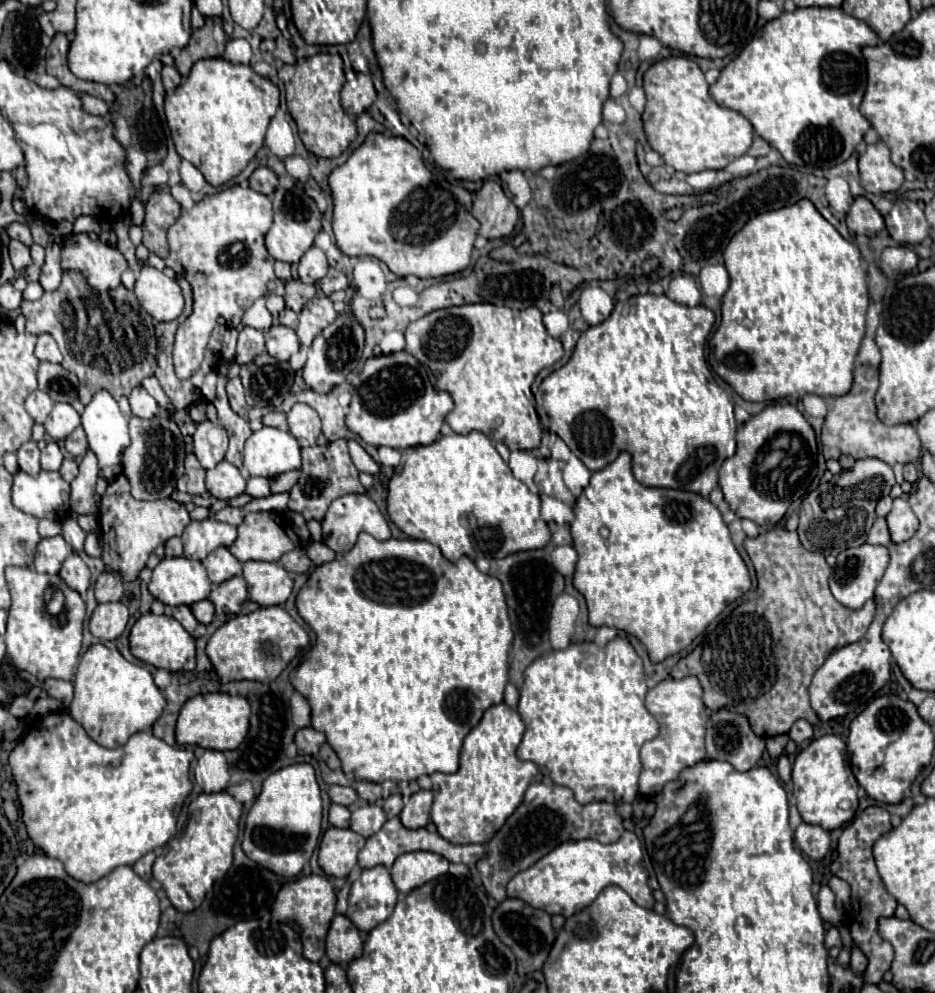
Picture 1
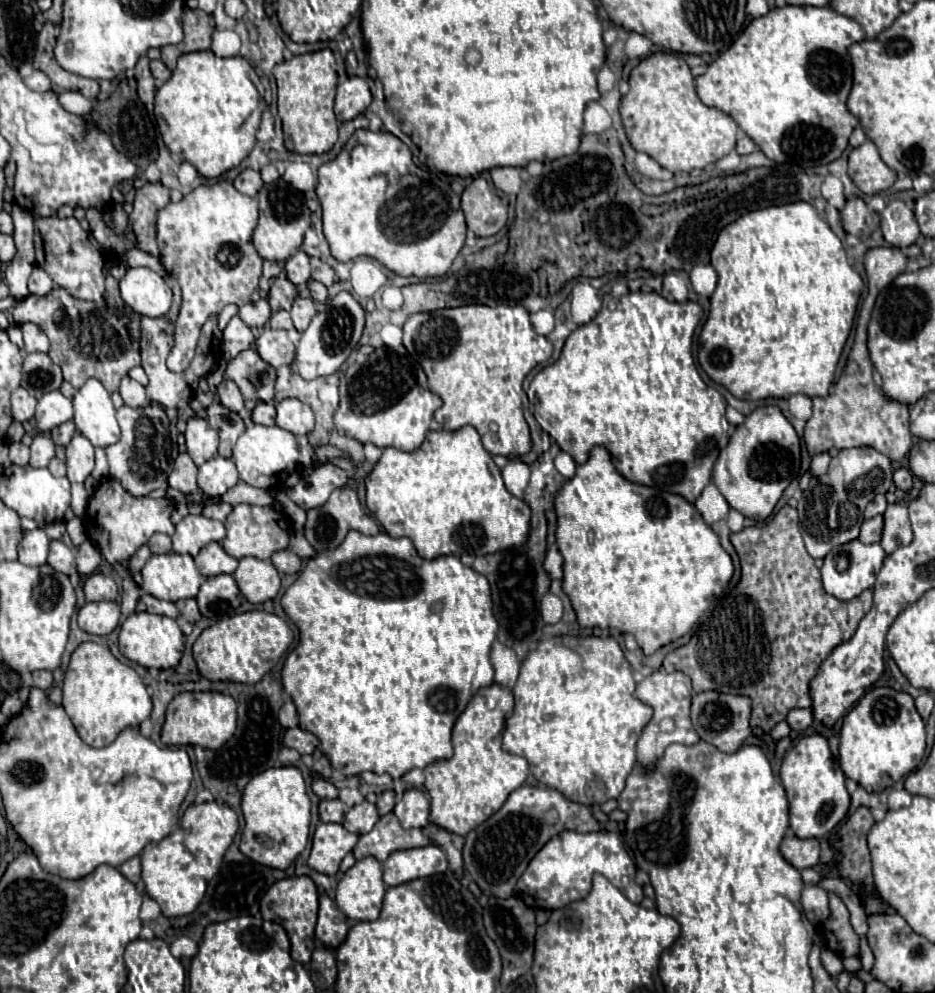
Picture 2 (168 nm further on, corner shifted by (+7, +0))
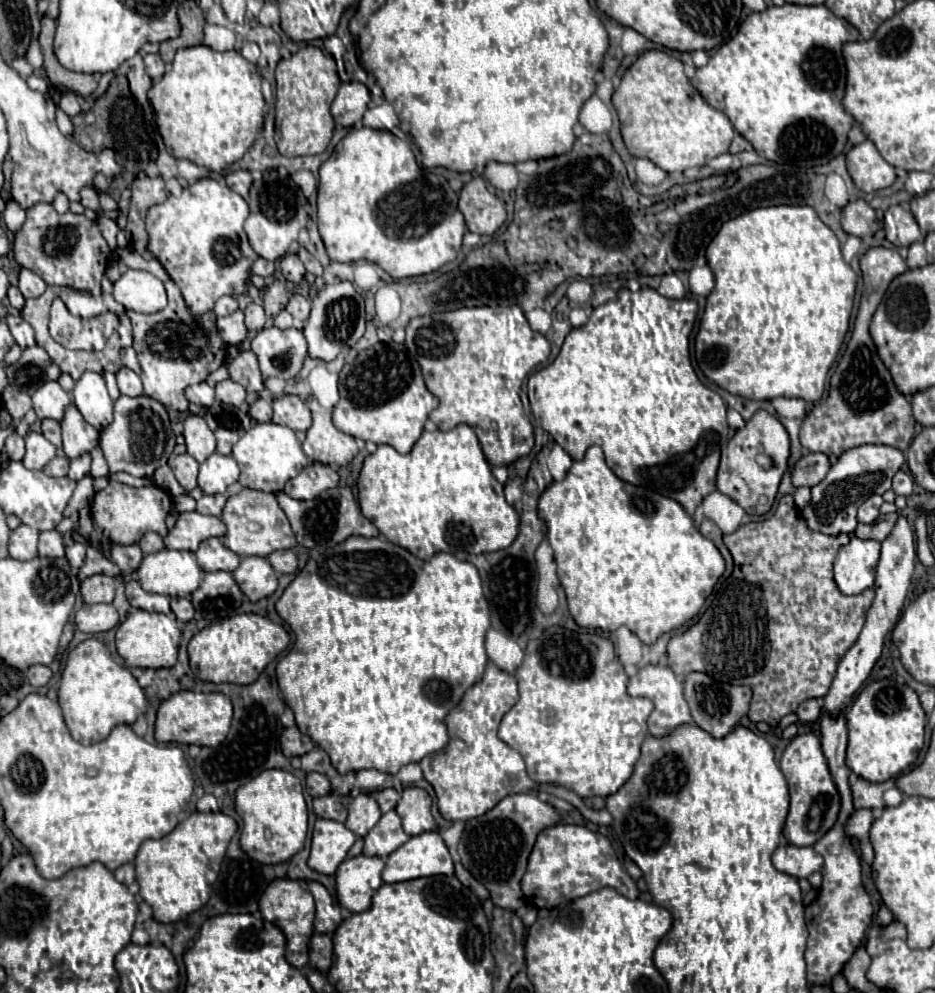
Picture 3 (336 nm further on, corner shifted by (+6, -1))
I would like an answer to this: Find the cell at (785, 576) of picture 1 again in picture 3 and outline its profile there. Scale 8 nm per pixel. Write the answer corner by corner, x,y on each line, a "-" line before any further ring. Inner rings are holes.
784,495
778,501
770,519
740,525
734,533
724,535
724,543
734,559
732,575
716,593
706,613
684,633
672,635
668,641
668,663
678,679
686,673
702,671
722,683
750,685
752,721
764,721
772,727
776,727
784,715
794,713
802,701
824,697
836,675
838,663
856,643
866,611
874,599
872,589
866,589
860,595
842,595
834,583
834,555
848,541
850,537
845,533
830,536
810,531
802,513
796,509
792,495

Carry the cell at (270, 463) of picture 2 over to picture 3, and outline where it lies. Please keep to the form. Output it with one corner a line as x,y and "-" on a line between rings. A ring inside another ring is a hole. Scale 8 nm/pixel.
256,423
246,435
234,445
234,459
240,465
238,483
248,489
258,489
266,493
280,493
288,479
298,475
306,465
306,455
302,451
296,433
290,427
276,423

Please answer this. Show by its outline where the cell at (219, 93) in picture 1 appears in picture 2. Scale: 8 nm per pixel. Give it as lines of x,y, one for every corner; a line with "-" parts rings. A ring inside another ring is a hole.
211,50
183,54
173,76
157,88
155,116
169,152
191,162
203,178
217,178
253,150
266,104
255,70
241,56
217,58

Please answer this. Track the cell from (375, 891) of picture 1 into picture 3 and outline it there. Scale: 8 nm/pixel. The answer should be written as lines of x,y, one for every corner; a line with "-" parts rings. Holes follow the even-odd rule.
358,855
344,859
336,869
336,893
340,905
352,913
366,911
382,885
382,871
384,861
380,857

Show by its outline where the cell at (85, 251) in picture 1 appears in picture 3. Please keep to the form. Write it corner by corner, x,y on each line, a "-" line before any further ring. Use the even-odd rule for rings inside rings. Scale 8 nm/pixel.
36,203
26,209
26,223
22,231
14,233
14,259
40,275
48,285
64,285
78,291
100,295
100,279
108,267
110,249
98,229
96,221
76,215
72,211
58,213
50,203

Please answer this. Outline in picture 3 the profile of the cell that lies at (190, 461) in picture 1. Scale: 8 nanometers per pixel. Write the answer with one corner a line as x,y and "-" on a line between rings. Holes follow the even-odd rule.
184,453
184,455
172,455
170,457
170,467
178,479
178,483
190,493
196,487
196,477
198,477
198,461

